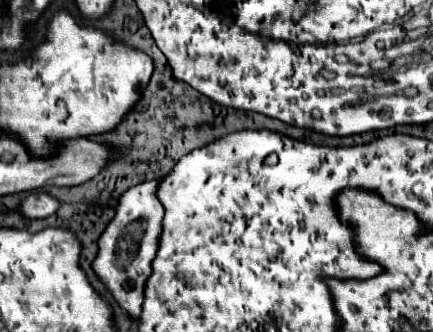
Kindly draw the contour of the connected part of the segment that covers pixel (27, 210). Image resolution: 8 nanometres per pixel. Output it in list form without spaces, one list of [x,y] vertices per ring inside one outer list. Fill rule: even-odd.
[[[31,194],[21,202],[21,216],[27,220],[37,220],[37,218],[47,218],[51,214],[55,214],[55,210],[59,208],[59,202],[49,196],[49,194]]]

